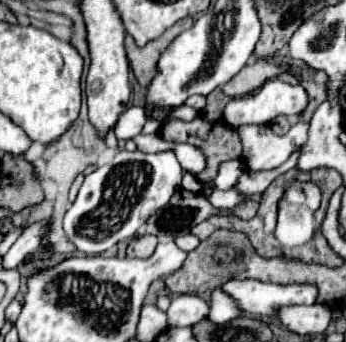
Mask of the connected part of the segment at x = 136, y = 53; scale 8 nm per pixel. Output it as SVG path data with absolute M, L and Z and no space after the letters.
M184 18L180 22L176 22L174 26L170 26L160 38L148 42L146 46L138 48L132 40L132 36L126 36L126 54L128 54L128 60L130 60L130 68L138 80L140 86L148 86L150 80L154 78L156 74L156 60L158 56L168 48L168 44L184 30L188 30L192 26L192 18Z

